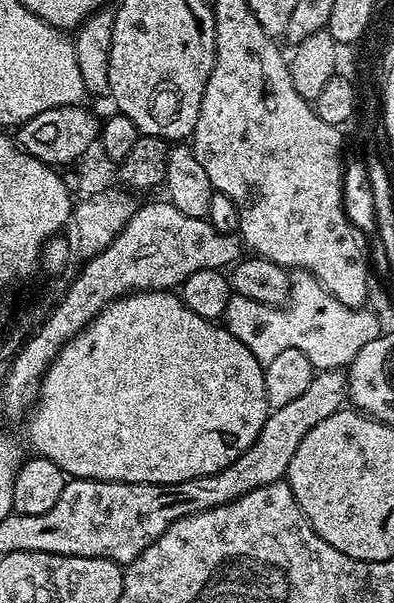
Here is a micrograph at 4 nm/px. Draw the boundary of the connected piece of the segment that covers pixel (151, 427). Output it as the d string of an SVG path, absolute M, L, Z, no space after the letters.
M137 291L134 293L124 294L123 298L116 299L114 303L108 303L103 310L96 313L94 319L87 322L87 328L78 331L73 338L66 343L57 353L57 357L49 365L49 369L43 374L43 380L39 386L39 397L35 400L30 408L29 416L31 420L27 423L27 443L32 447L34 454L41 459L53 461L68 476L77 479L104 479L105 481L117 481L118 483L180 483L181 481L189 481L197 477L205 477L206 475L215 475L219 471L224 471L233 461L237 461L237 457L244 455L253 445L253 441L257 441L257 433L261 433L261 425L265 425L269 414L267 398L265 397L265 377L263 376L264 364L257 361L257 357L253 357L253 353L249 353L249 349L245 349L245 345L241 345L241 341L237 341L237 337L233 337L233 333L227 331L226 326L220 325L218 322L206 319L205 317L197 317L197 313L193 313L193 309L189 309L183 304L182 298L178 294L171 291Z

